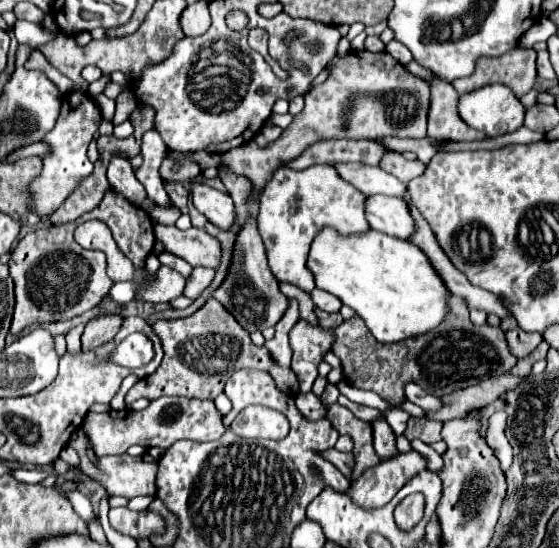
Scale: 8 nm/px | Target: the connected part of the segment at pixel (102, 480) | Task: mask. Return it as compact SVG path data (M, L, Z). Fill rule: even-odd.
M76 431L70 437L72 449L75 449L80 457L80 468L84 473L98 482L102 487L106 487L109 496L122 496L126 499L138 497L138 495L154 495L156 487L154 487L154 479L158 472L158 459L150 457L148 453L140 455L140 457L130 457L128 453L124 455L110 455L110 457L98 457L96 464L92 463L87 455L86 435L82 431Z

